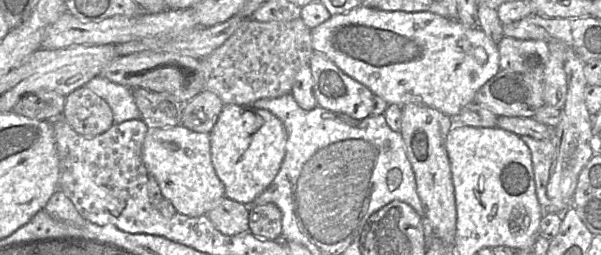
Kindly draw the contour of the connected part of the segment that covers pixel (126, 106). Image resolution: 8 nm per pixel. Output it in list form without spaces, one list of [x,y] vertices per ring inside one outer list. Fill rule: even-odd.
[[[97,76],[84,85],[104,99],[113,113],[114,124],[132,119],[140,119],[141,115],[132,95],[132,90],[110,80]]]

